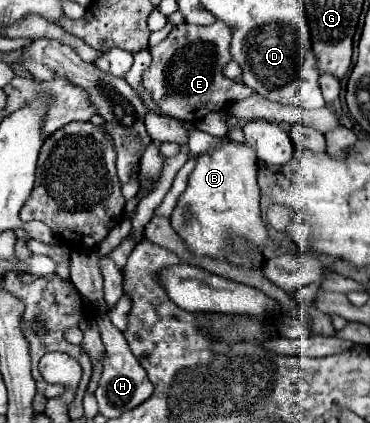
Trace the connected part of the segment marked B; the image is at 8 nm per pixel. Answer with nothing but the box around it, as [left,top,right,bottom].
[171,140,267,258]

